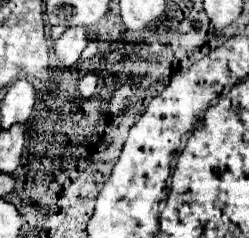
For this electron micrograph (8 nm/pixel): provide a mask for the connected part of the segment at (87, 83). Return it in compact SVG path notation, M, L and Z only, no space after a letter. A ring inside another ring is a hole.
M89 73L80 80L78 85L79 93L85 98L93 96L96 92L96 89L95 82L93 82L93 76L91 76Z

